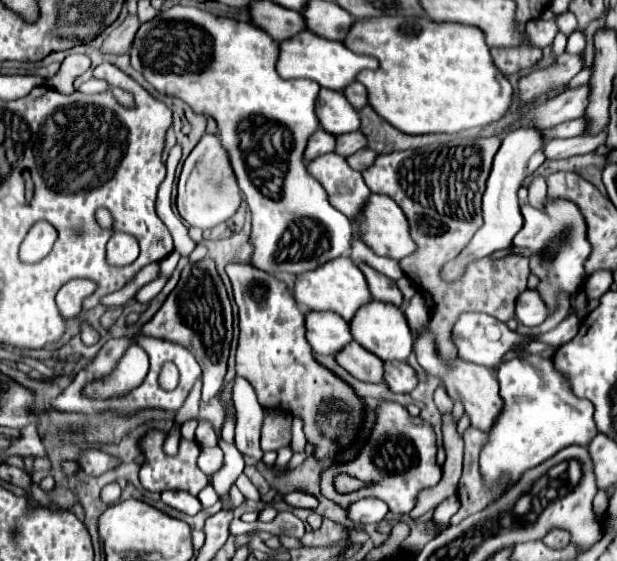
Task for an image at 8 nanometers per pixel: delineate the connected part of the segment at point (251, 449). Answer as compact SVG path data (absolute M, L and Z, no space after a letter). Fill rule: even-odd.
M236 376L234 382L234 406L236 406L236 448L242 454L262 460L260 428L262 406L256 400L256 392L246 378Z

